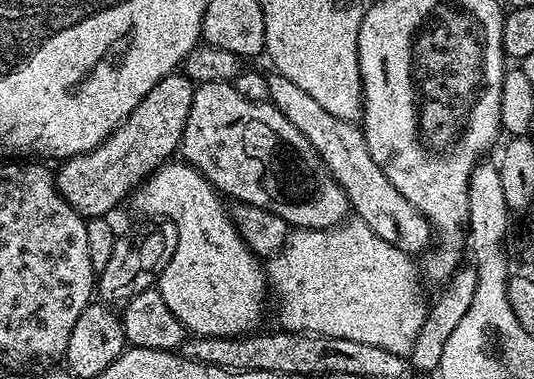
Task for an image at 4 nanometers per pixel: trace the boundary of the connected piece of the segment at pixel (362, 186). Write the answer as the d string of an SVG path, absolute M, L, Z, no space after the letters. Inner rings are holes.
M273 72L268 75L268 79L268 101L277 106L279 112L283 112L283 116L287 116L287 120L291 120L291 124L295 124L295 128L299 128L299 132L303 132L303 136L307 136L307 140L311 142L311 148L315 148L315 152L319 152L323 164L329 169L330 176L343 188L349 201L349 209L359 221L367 224L367 228L371 228L371 232L375 232L375 236L383 236L383 240L387 240L387 244L395 244L395 248L399 248L405 254L417 256L417 253L420 255L422 252L428 251L431 246L429 221L424 214L419 213L415 204L411 204L411 200L407 200L407 196L403 196L403 192L399 192L399 188L395 188L395 184L391 184L391 180L387 180L387 176L383 176L383 168L379 168L379 164L375 164L375 160L371 160L371 152L367 152L362 127L352 122L345 122L339 116L331 116L331 112L327 112L327 108L323 108L312 96L307 96L307 92L303 92L303 88L295 88L295 84L291 84L291 80L287 80L287 76Z

